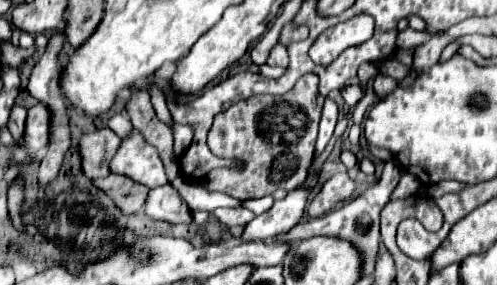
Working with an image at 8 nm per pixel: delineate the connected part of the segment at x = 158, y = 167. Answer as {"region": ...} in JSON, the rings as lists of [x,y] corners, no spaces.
{"region":[[[136,132],[130,138],[124,138],[118,154],[112,158],[110,168],[112,172],[132,176],[136,182],[148,188],[158,188],[168,184],[162,160],[160,156],[156,156],[154,146],[150,146]]]}

